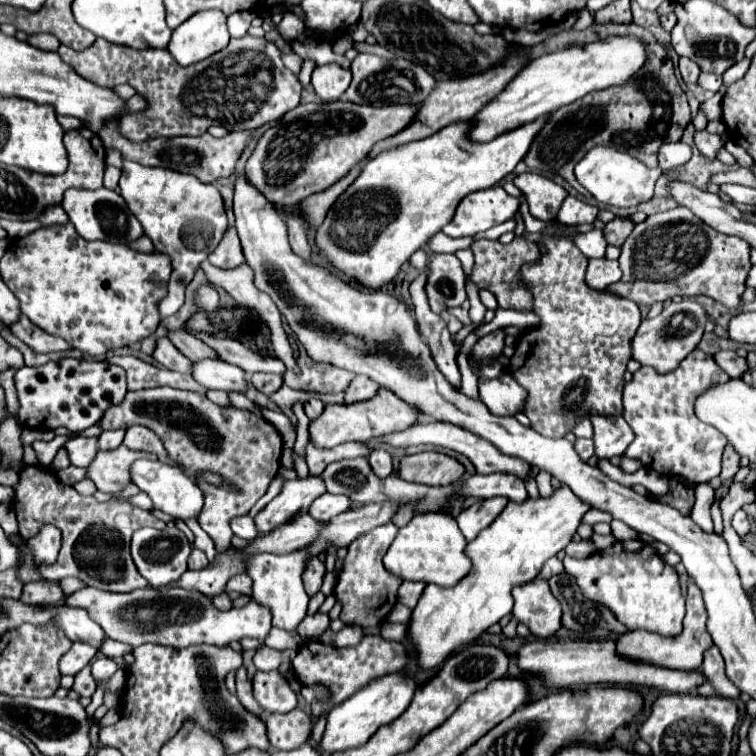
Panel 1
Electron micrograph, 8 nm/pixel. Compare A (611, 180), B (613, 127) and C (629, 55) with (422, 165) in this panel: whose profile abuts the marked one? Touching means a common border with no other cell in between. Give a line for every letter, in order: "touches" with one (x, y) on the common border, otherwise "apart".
A: apart
B: touches (536, 137)
C: touches (503, 131)

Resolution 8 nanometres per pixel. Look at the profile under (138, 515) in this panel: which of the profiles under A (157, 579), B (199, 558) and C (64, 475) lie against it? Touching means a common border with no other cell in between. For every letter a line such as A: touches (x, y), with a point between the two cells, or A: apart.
A: touches (131, 555)
B: apart
C: touches (62, 481)

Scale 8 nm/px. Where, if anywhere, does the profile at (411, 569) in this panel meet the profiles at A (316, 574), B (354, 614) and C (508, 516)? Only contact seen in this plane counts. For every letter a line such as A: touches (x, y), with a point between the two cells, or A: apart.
A: apart
B: touches (384, 555)
C: touches (462, 578)

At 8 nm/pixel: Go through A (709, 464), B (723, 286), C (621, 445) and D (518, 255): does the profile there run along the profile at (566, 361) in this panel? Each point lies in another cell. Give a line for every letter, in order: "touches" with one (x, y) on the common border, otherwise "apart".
A: touches (621, 398)
B: touches (621, 297)
C: touches (605, 415)
D: touches (525, 282)

